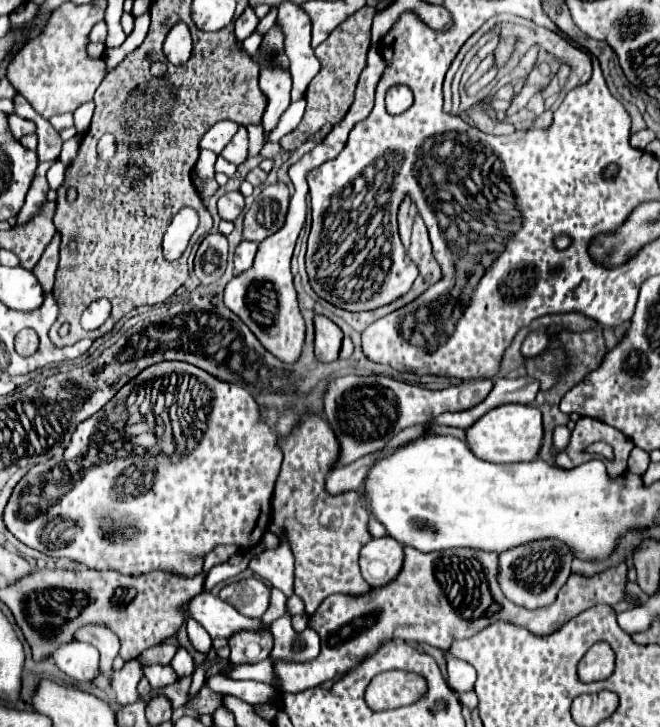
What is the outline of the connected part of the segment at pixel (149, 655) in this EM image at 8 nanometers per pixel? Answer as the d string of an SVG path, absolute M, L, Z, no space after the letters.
M162 643L162 645L156 645L156 647L148 649L148 651L144 651L144 653L138 657L138 661L140 661L142 665L152 665L152 663L168 665L168 663L172 661L174 653L176 653L176 645Z

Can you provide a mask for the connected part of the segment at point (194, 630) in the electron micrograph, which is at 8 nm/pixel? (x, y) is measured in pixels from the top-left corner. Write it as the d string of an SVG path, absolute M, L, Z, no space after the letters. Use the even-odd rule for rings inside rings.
M188 619L188 621L186 621L186 631L188 631L188 639L190 639L192 647L194 647L196 651L208 655L210 649L212 649L212 639L204 627L200 627L194 619Z

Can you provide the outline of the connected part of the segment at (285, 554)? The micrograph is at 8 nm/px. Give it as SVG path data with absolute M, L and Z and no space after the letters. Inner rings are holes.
M280 545L280 549L264 551L250 561L250 569L258 573L262 579L270 581L272 587L280 589L286 597L294 593L294 563L288 545Z

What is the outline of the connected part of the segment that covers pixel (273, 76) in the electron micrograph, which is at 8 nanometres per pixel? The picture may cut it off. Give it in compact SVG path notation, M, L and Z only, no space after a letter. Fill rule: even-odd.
M262 53L256 55L256 61L260 63L260 89L268 97L268 107L264 111L262 119L262 129L264 129L264 143L268 141L268 135L276 129L280 115L288 109L290 105L290 91L292 91L292 79L290 71L284 69L270 69L268 63L264 61Z

